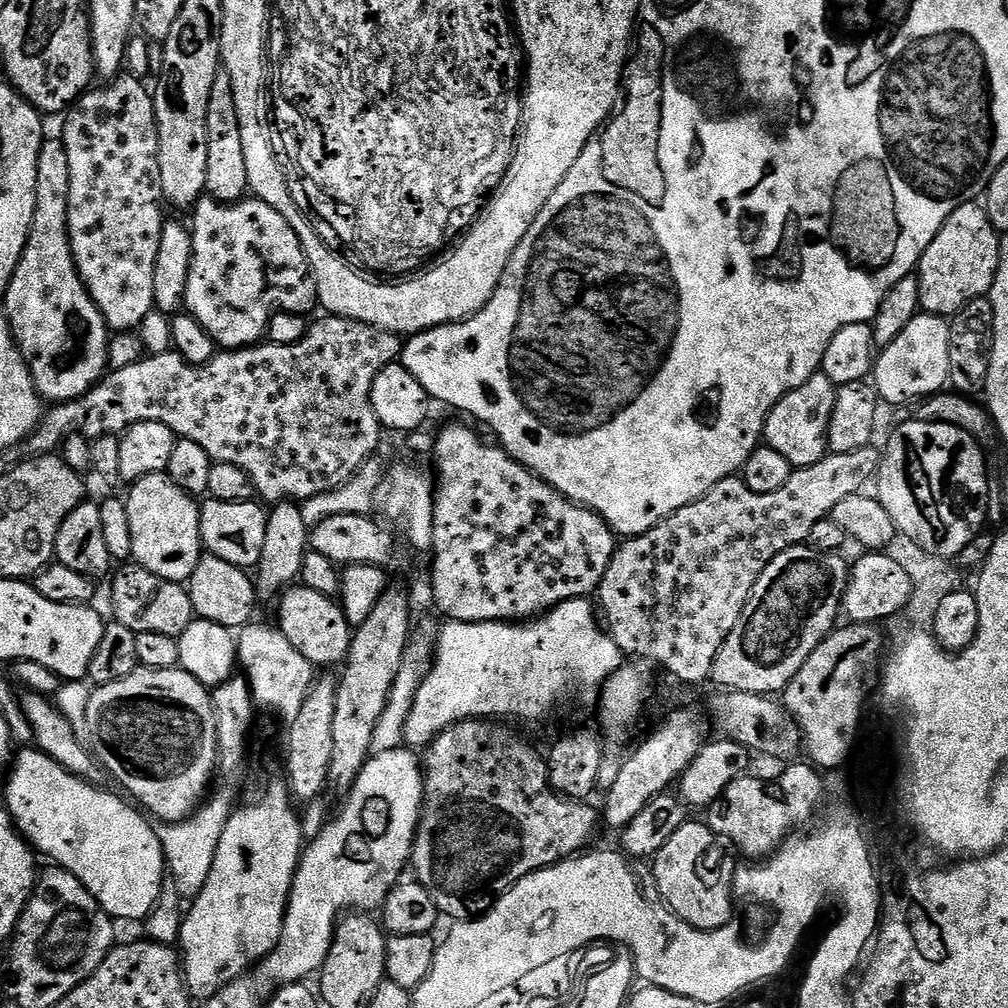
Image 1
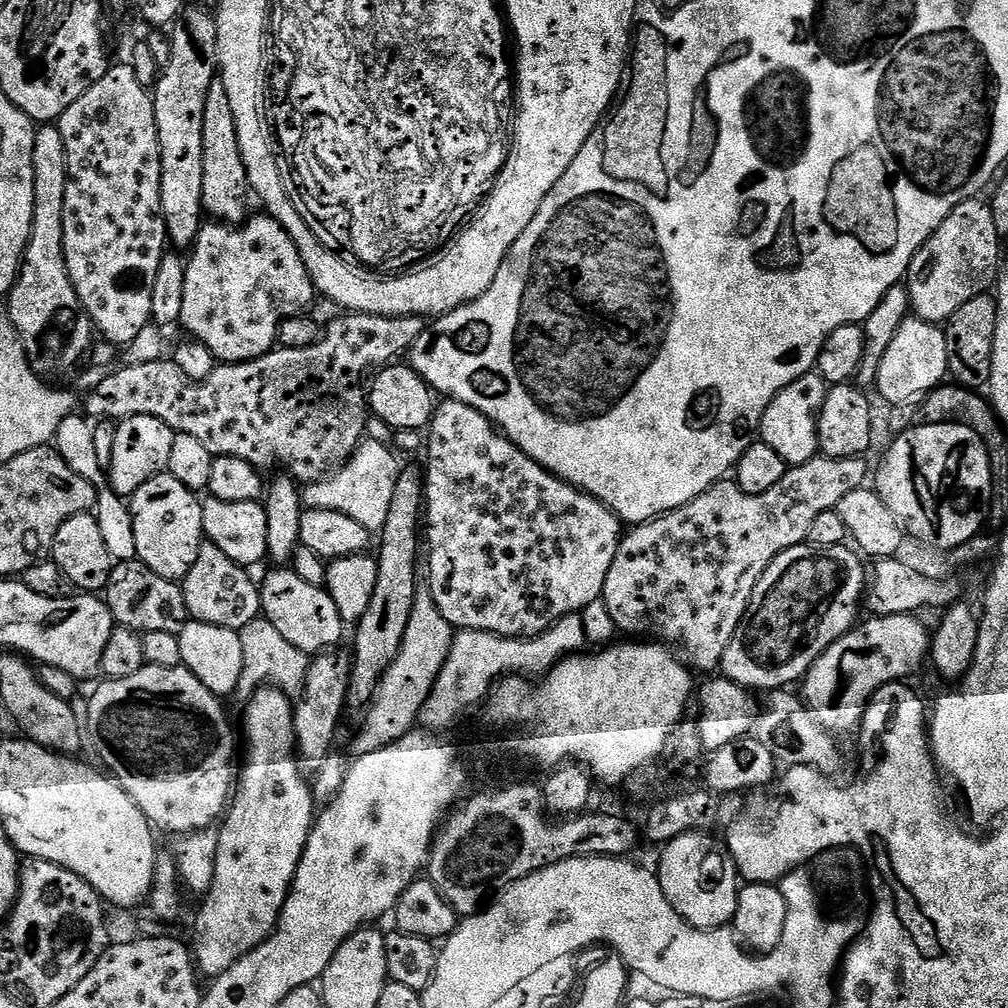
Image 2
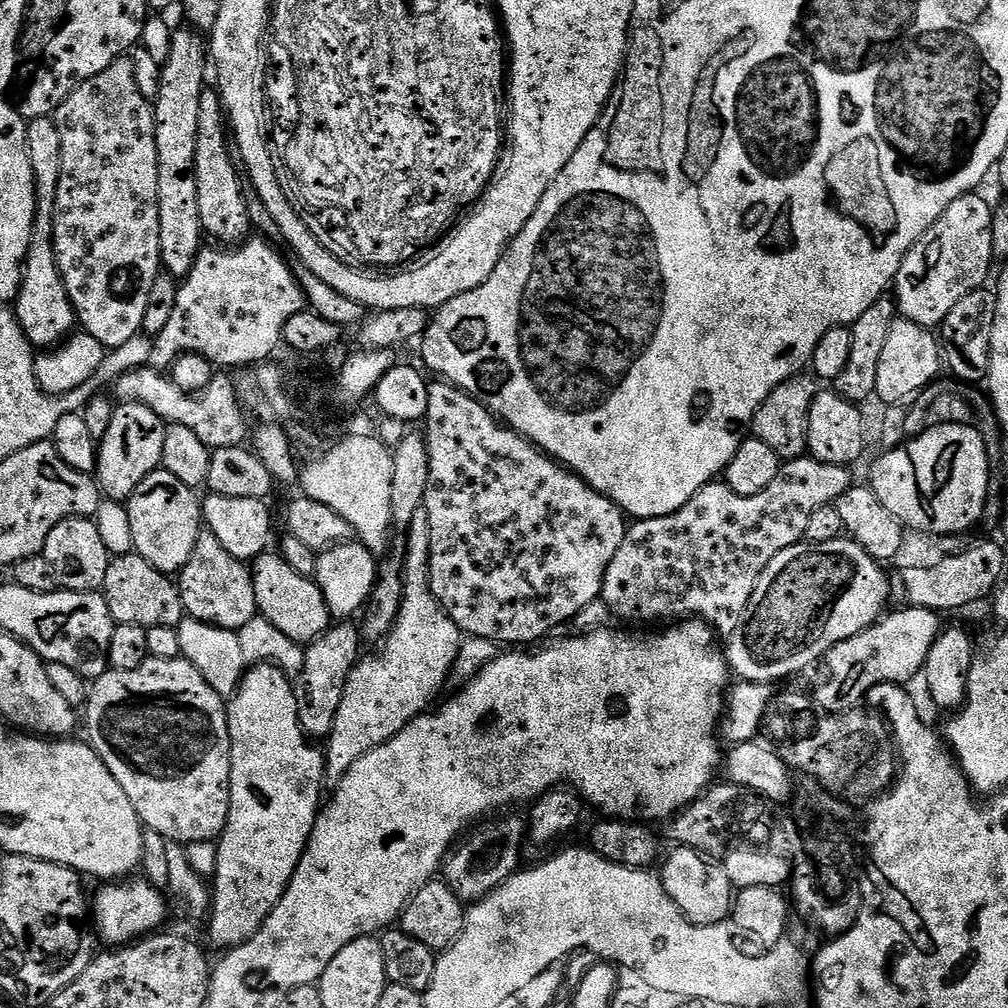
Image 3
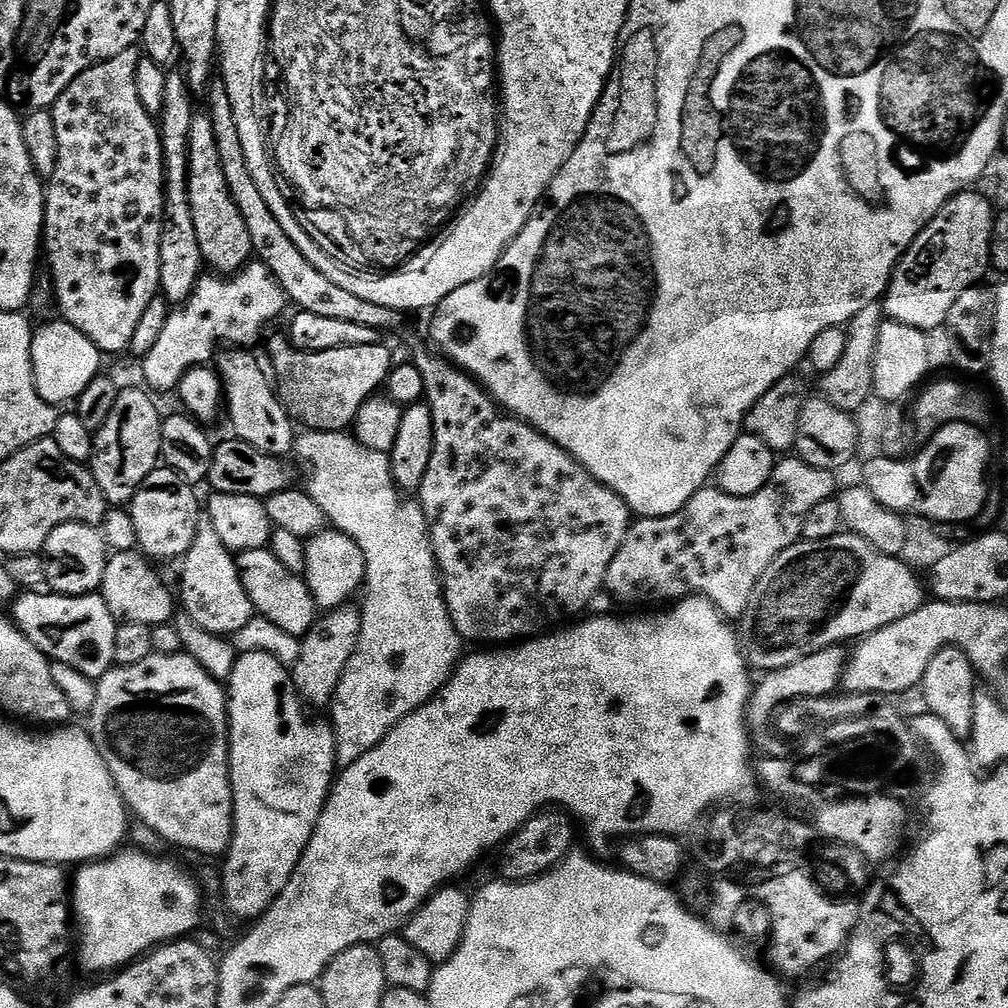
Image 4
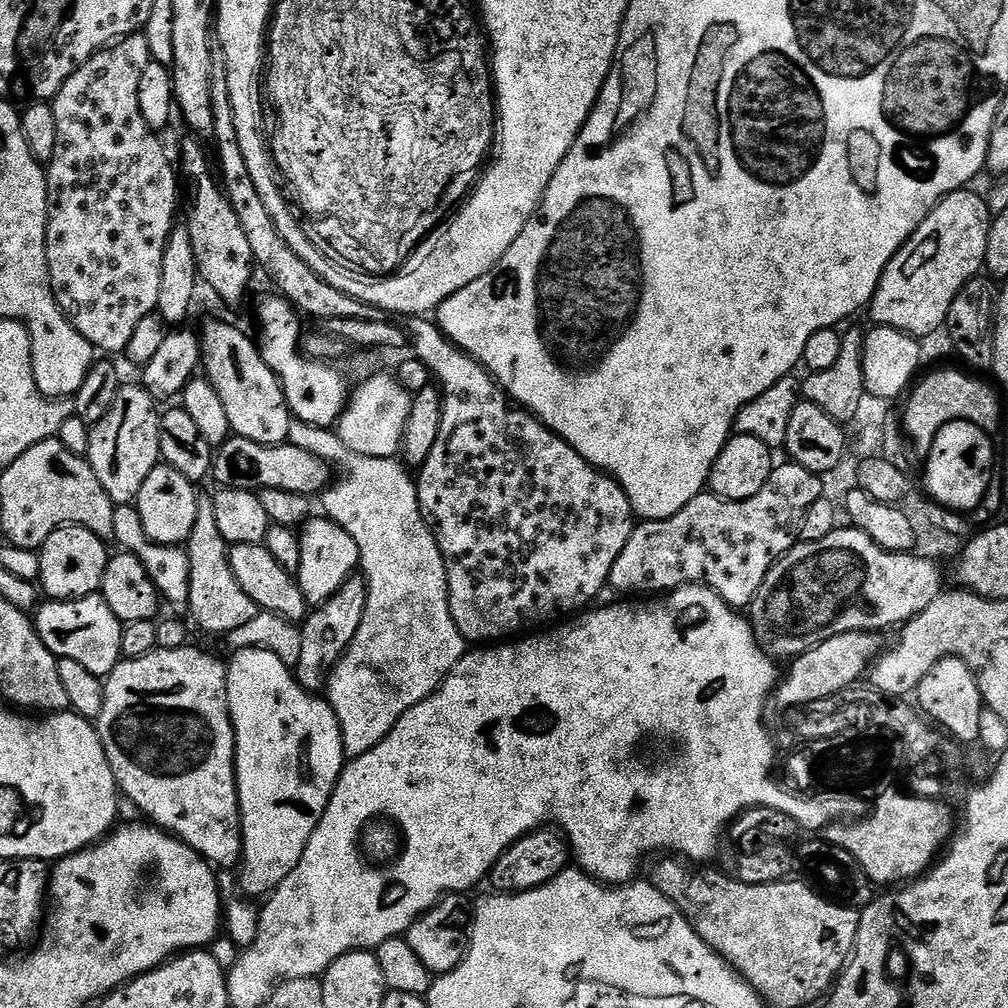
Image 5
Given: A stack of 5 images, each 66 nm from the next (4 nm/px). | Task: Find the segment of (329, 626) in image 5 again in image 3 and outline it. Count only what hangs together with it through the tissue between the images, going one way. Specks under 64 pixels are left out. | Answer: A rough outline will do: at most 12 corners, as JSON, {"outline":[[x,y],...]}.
{"outline":[[336,622],[304,648],[294,691],[305,736],[327,738],[362,632]]}

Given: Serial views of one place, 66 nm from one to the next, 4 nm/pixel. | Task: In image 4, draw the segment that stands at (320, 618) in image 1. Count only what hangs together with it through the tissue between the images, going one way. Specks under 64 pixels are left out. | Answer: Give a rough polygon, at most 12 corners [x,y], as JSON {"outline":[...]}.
{"outline":[[271,547],[235,557],[255,615],[302,638],[318,609]]}

